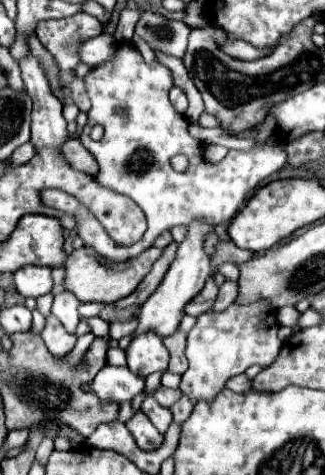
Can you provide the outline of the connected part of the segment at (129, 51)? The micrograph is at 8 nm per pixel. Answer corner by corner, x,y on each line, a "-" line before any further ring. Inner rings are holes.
119,43
115,57
101,65
101,67
93,67
91,73
85,77
85,87
91,99
91,109
89,109
89,121
81,133
81,143
95,155
97,163
99,163
99,173
97,173
97,181
117,193
125,193
127,197
131,197
145,213
149,229
145,231
145,235
133,243
133,245
117,245
113,243
113,239
103,231
103,227
97,223
97,219
93,219
89,215
89,211
85,211
81,207
81,203
77,203
71,195
65,195
63,191
57,189
47,189
41,193
41,199
45,205
59,209
59,211
67,211
71,215
75,215
77,219
77,235
83,239
85,247
93,247
97,251
99,257
103,257
105,261
111,263
123,263
129,259
139,257
145,249
153,247
153,241
167,229
173,229
177,225
189,225
193,221
205,221
209,225
219,225
219,223
227,223
233,219
233,215
241,209
241,205
247,201
247,195
257,187
259,181
267,179
269,175
277,173
285,163
287,163
287,155
285,151
277,145
277,147
255,147
253,151
229,151
227,157
219,163
209,163
203,157
201,151
201,143
189,135
189,123
187,119
175,111
175,107
169,103
169,87
173,87
173,79
167,67
163,67
159,61
153,61
151,65
147,65
141,57
141,53
133,47
133,45
123,45
-
117,109
127,109
129,119
121,119
117,115
-
93,125
103,125
105,135
101,141
93,141
89,137
89,131

